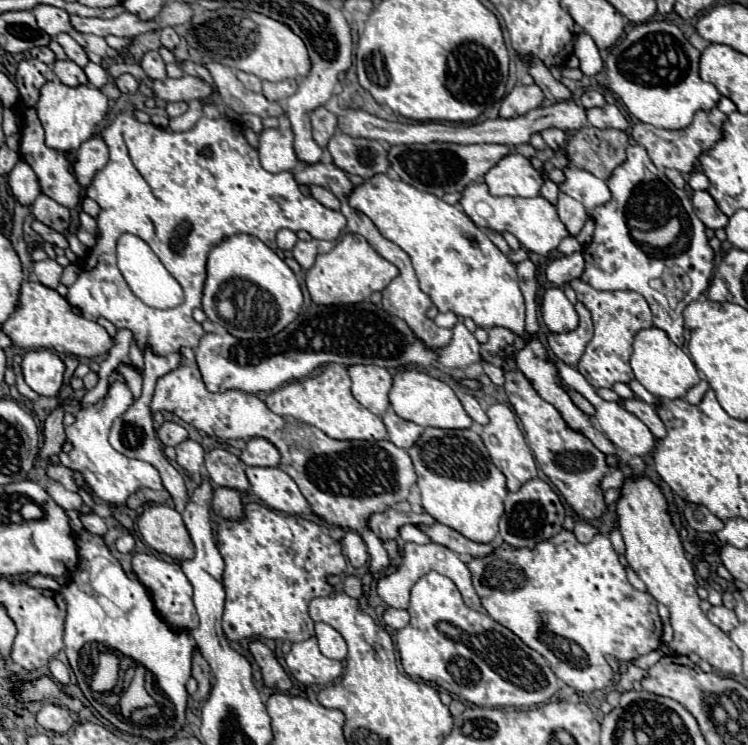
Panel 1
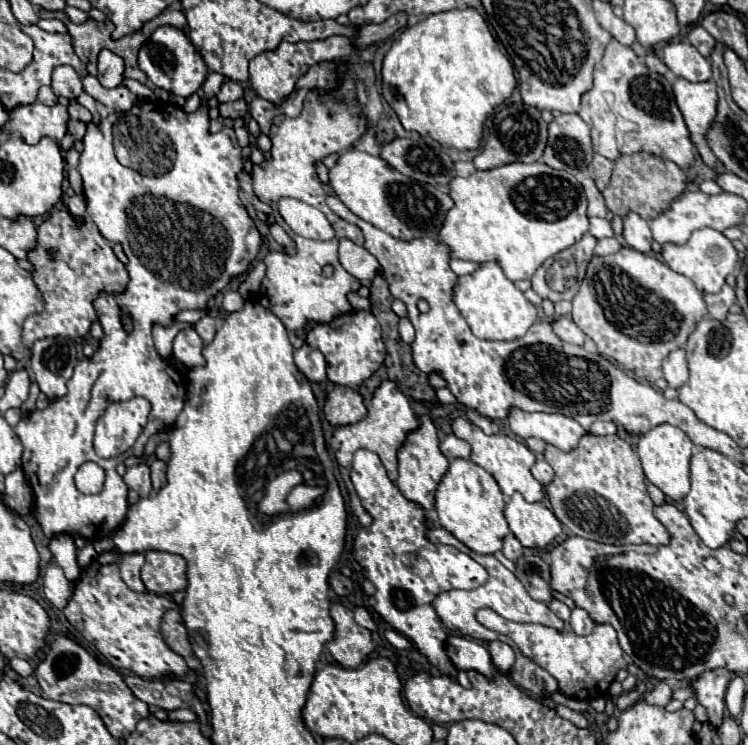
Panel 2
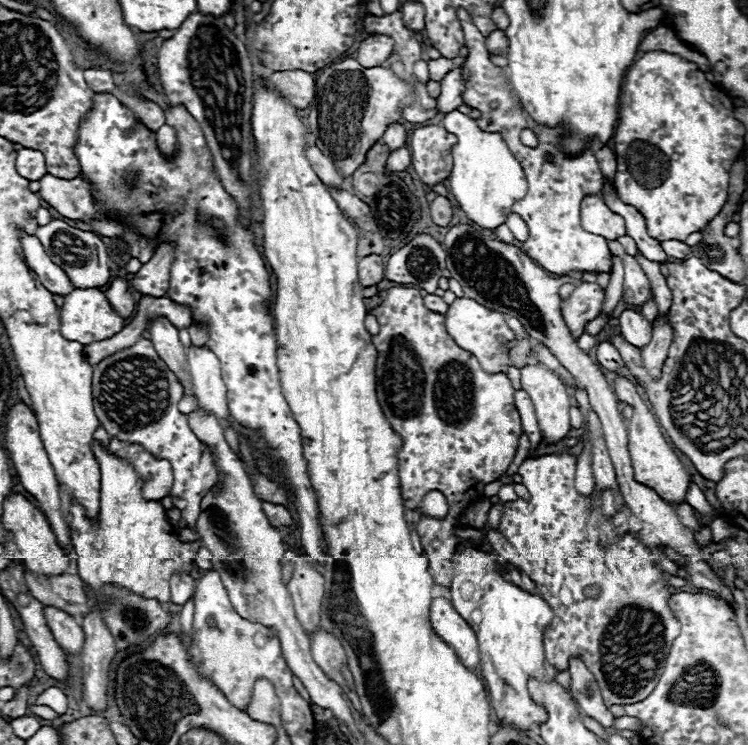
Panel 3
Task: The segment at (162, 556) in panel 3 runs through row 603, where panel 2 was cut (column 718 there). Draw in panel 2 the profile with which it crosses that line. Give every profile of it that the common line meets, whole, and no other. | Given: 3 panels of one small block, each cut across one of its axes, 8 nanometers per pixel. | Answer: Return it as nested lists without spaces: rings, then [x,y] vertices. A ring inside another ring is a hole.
[[[678,78],[672,86],[676,104],[684,116],[684,122],[690,130],[690,140],[696,146],[702,162],[708,168],[718,168],[720,162],[714,156],[712,148],[706,142],[706,132],[710,130],[716,118],[716,84],[714,80],[708,82],[688,82]]]

